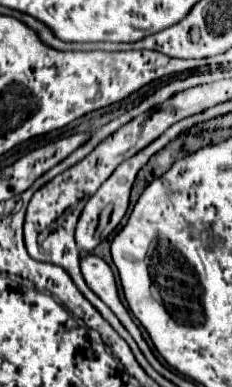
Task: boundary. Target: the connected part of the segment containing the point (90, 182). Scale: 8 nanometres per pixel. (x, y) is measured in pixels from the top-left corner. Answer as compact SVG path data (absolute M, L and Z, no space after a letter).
M148 112L148 114L134 118L130 124L126 124L124 128L114 132L110 138L106 138L100 146L96 146L96 150L88 158L84 158L82 162L78 162L76 166L72 166L70 170L62 172L52 182L42 186L32 196L32 200L28 204L28 212L26 212L26 222L24 222L24 238L26 238L28 254L34 260L62 266L70 274L70 278L74 280L78 290L84 294L84 298L88 302L92 302L92 306L104 316L104 320L108 320L110 326L128 342L128 346L132 348L132 352L142 368L150 368L150 364L144 360L136 342L128 336L128 330L120 324L120 320L112 314L112 310L86 286L84 278L80 274L80 254L78 254L78 248L74 242L74 228L76 228L78 216L80 216L86 200L100 188L100 184L106 182L106 178L118 168L118 164L122 164L124 160L128 160L130 156L134 156L136 152L146 148L150 142L154 142L154 116L150 116L150 112Z

